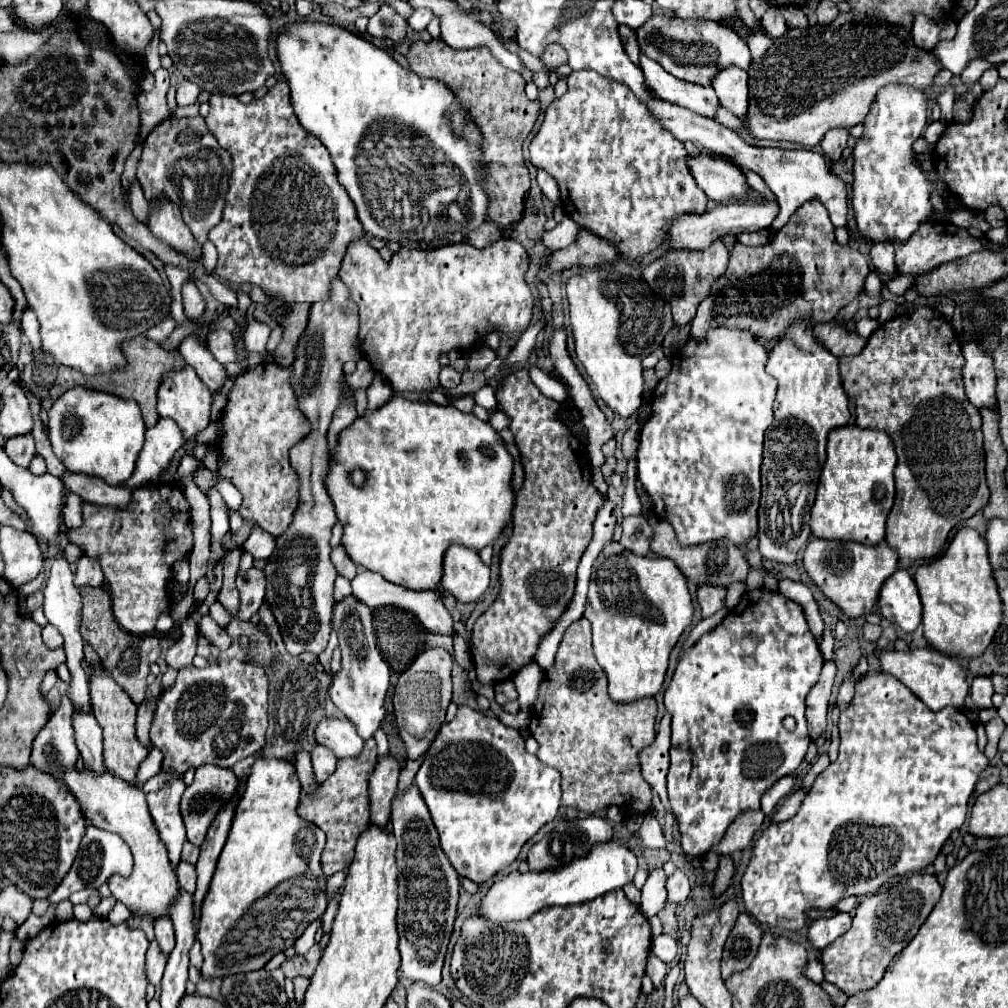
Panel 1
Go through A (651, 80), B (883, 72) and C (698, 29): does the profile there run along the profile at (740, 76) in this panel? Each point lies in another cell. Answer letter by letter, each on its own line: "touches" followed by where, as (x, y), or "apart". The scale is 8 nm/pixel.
A: touches (716, 95)
B: touches (748, 95)
C: touches (726, 68)

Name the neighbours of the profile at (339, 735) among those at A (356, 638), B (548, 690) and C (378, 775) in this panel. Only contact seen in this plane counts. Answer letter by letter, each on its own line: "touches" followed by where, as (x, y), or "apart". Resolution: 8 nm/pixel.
A: touches (353, 726)
B: apart
C: apart

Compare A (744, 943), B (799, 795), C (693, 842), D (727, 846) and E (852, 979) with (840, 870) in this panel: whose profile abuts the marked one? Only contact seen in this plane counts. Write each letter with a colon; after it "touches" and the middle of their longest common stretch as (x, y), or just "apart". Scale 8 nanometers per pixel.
A: touches (755, 919)
B: touches (795, 813)
C: apart
D: touches (754, 838)
E: touches (912, 874)

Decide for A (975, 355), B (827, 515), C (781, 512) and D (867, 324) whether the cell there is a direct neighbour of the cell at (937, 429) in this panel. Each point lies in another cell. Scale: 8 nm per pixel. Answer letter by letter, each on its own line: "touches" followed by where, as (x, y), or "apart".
A: touches (963, 382)
B: touches (893, 471)
C: touches (841, 379)
D: touches (872, 332)

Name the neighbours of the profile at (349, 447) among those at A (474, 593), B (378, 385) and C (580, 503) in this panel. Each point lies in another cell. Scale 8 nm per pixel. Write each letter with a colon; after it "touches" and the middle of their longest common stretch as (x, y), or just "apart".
A: touches (444, 556)
B: touches (381, 405)
C: touches (513, 506)

